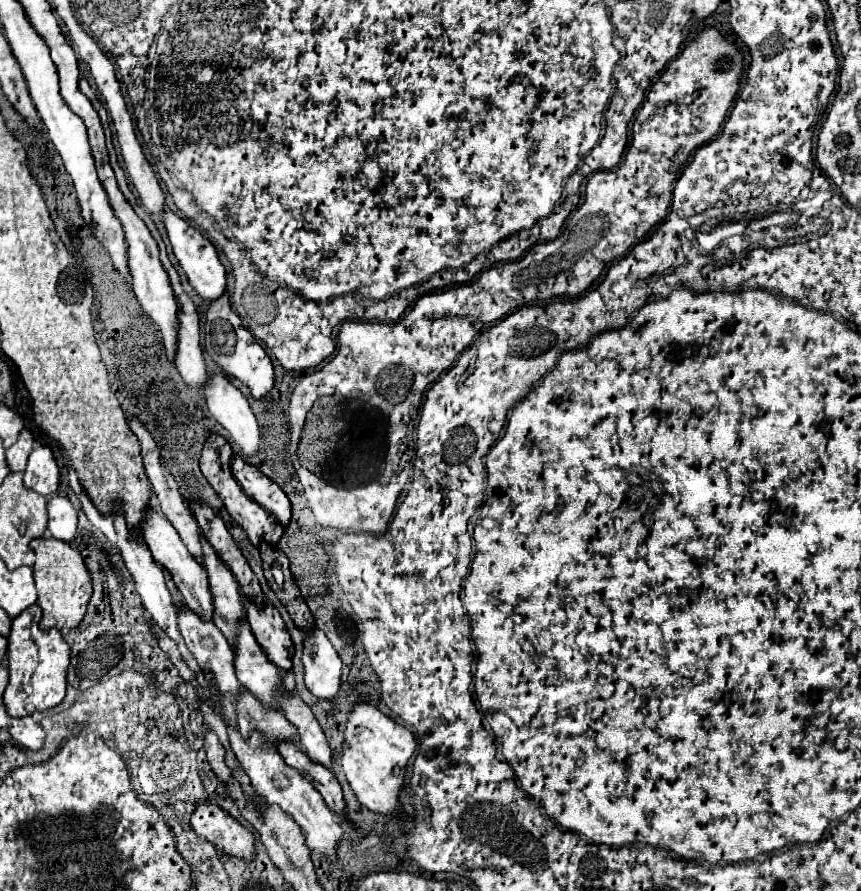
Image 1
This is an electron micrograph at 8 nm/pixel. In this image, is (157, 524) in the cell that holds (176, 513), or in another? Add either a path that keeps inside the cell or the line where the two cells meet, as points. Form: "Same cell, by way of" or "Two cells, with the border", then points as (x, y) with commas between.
Two cells, with the border (157, 509), (174, 526), (193, 559), (202, 565)

